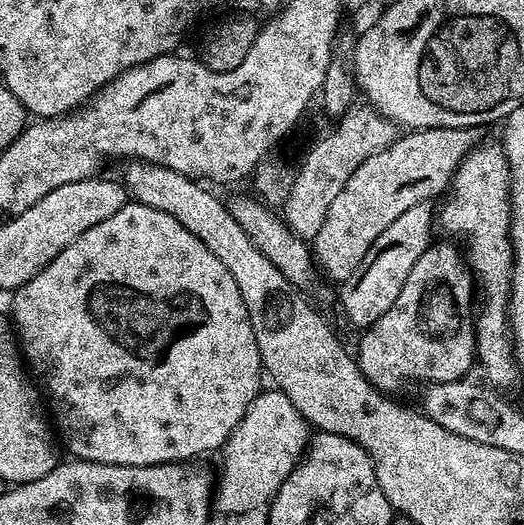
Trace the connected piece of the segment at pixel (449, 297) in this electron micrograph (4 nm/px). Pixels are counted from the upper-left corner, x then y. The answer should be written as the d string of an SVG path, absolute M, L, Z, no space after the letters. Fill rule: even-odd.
M443 241L429 245L428 250L418 256L414 268L410 268L410 276L406 276L406 284L402 284L402 292L398 292L398 300L390 304L390 312L386 312L386 316L382 316L361 333L364 335L360 338L360 354L358 353L360 370L368 382L379 390L396 392L392 390L398 389L404 378L421 378L421 383L424 384L459 382L476 362L476 323L474 302L473 306L471 302L474 286L470 281L470 267L455 241Z

